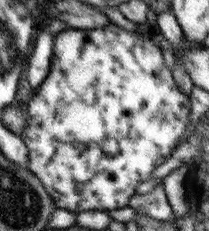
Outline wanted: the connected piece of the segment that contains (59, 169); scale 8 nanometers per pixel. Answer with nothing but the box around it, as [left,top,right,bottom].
[20,24,190,213]

